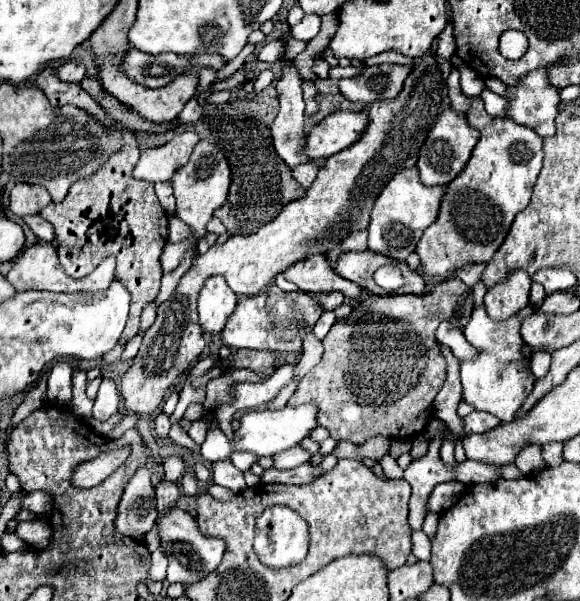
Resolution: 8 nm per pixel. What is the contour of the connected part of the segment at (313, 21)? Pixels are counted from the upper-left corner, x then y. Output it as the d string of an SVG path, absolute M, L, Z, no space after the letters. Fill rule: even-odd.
M304 16L302 18L302 22L300 24L296 24L296 26L292 26L292 36L296 38L296 40L304 40L304 42L308 42L308 40L312 40L318 32L320 32L320 16Z

